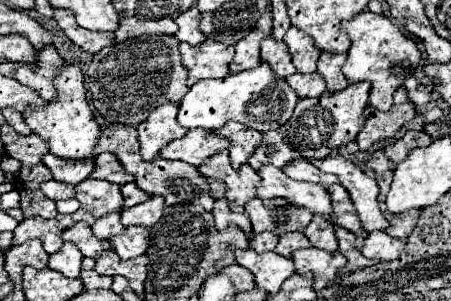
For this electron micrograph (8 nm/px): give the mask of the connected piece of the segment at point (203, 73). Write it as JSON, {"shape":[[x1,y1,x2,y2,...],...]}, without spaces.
{"shape":[[206,38,198,46,180,44,180,54,184,66,190,70,188,86,194,86,206,78,224,78,228,76,228,66,234,58,234,46,224,46,214,38]]}

